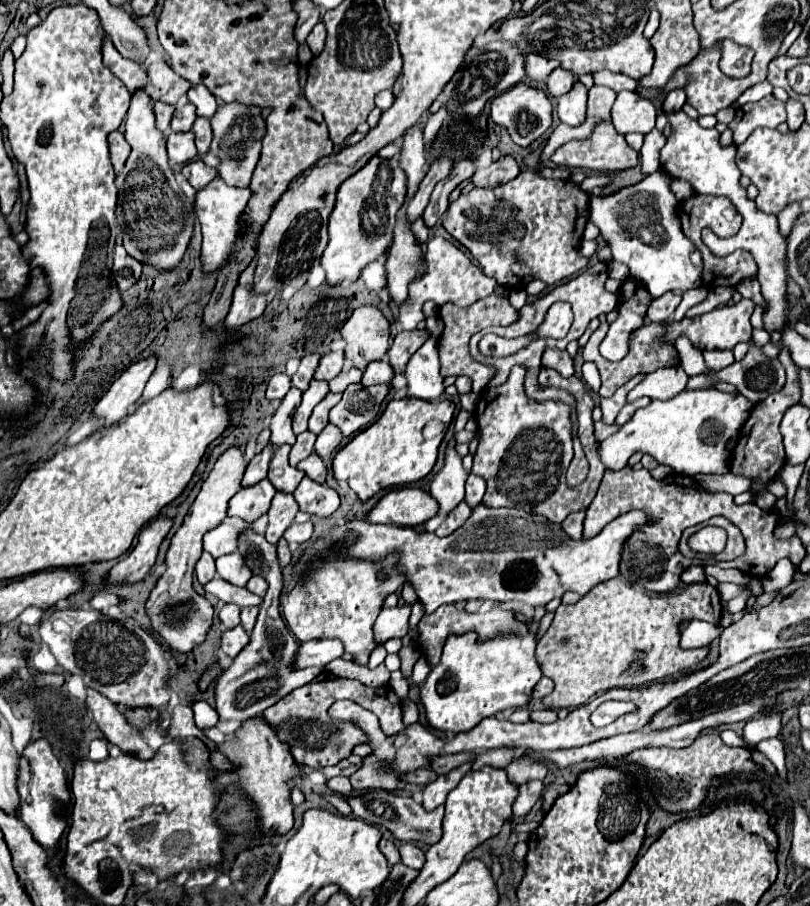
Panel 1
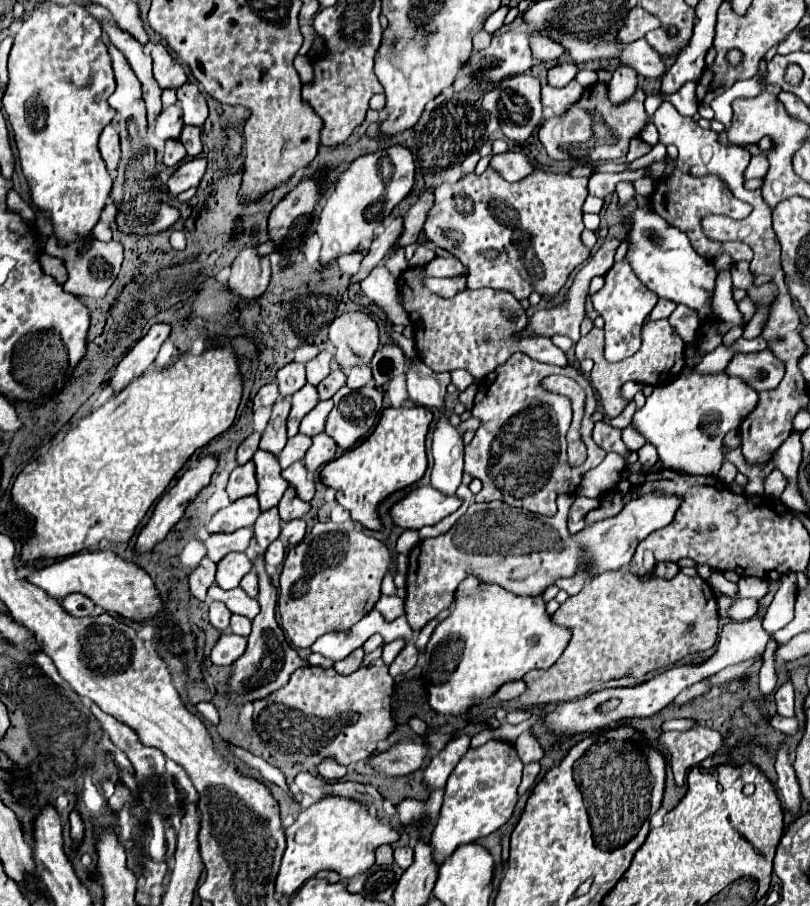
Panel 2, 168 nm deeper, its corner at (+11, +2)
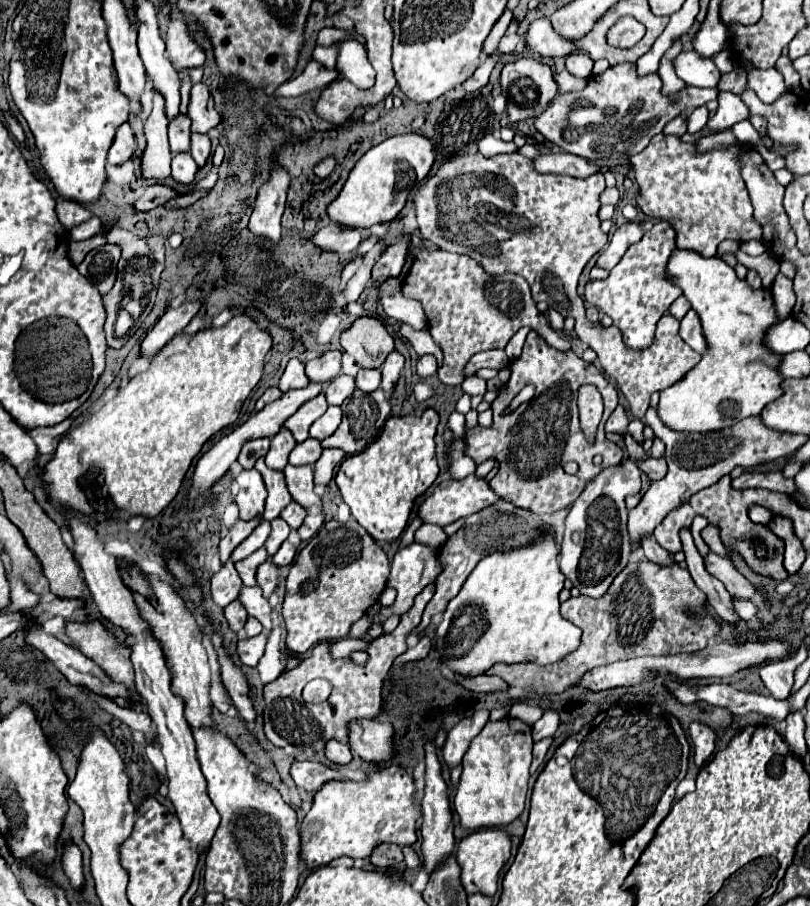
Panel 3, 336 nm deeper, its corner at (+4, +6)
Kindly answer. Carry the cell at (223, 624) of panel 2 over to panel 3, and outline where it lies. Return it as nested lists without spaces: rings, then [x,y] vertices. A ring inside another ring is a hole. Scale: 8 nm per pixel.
[[[233,601],[233,603],[229,603],[225,607],[225,619],[227,619],[227,623],[229,623],[229,627],[233,631],[239,631],[245,625],[247,611],[245,611],[245,607],[239,601]]]

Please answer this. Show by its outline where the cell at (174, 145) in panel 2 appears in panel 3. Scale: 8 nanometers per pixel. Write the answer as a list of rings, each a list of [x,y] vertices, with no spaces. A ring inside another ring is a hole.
[[[175,153],[173,157],[173,163],[171,163],[171,169],[173,169],[173,179],[179,181],[179,183],[191,183],[195,173],[197,173],[197,163],[193,161],[191,153]]]

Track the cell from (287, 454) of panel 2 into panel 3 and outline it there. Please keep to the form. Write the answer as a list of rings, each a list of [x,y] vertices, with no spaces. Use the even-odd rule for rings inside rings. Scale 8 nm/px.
[[[305,439],[303,443],[297,443],[295,449],[289,453],[289,463],[291,465],[307,465],[307,463],[315,463],[321,457],[321,441],[317,439]]]

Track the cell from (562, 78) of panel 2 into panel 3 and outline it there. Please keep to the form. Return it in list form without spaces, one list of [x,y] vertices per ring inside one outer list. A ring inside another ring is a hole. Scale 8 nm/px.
[[[571,53],[565,59],[565,69],[575,77],[589,77],[593,69],[593,59],[587,53]]]

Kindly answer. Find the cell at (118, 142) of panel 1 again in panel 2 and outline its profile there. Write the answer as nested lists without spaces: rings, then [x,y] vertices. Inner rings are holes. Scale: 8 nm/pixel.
[[[114,125],[104,127],[100,135],[100,155],[108,167],[108,171],[114,171],[120,163],[120,139]]]

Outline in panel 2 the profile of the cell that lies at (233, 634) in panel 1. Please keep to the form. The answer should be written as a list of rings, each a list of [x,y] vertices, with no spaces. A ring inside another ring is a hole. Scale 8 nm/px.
[[[226,633],[214,645],[214,649],[210,653],[210,659],[212,659],[214,665],[230,667],[238,657],[242,657],[244,651],[246,651],[246,637],[238,637],[234,633]]]

